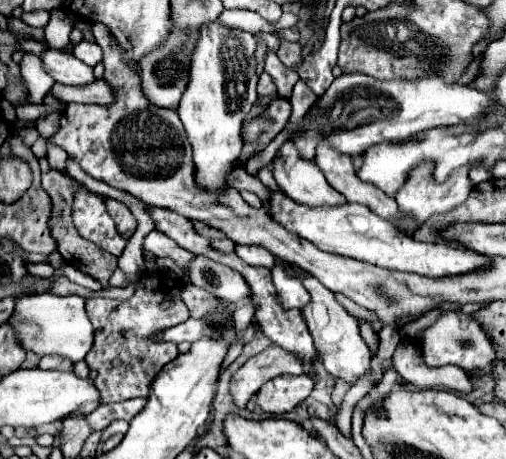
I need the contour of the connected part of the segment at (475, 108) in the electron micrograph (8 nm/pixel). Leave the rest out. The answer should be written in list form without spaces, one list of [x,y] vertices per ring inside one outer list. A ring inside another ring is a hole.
[[[350,73],[336,77],[332,85],[326,89],[326,93],[318,99],[318,103],[310,109],[310,113],[294,127],[294,141],[304,155],[304,159],[314,159],[316,157],[316,147],[320,139],[328,139],[330,145],[344,153],[344,155],[362,155],[368,147],[374,147],[376,143],[384,141],[398,141],[406,139],[412,135],[418,135],[426,129],[432,127],[454,127],[458,123],[476,123],[480,115],[484,115],[484,107],[488,107],[488,95],[484,91],[476,91],[474,87],[468,85],[458,85],[450,83],[446,85],[440,77],[422,77],[422,79],[392,79],[392,81],[378,81],[368,75],[360,73]]]

